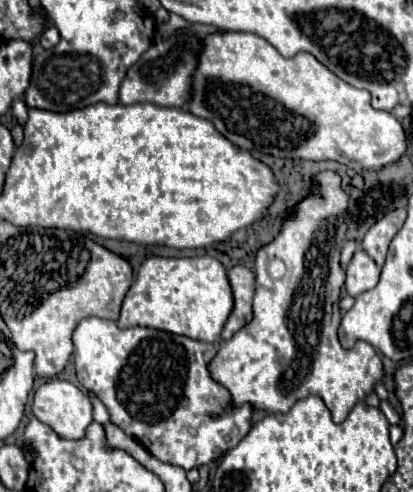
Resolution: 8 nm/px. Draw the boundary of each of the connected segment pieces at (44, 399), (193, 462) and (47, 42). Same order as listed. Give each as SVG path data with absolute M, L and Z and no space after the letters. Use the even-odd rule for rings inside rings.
M48 380L44 382L36 394L34 394L34 404L32 404L32 412L34 416L48 424L60 438L66 438L66 440L80 440L86 432L86 428L92 424L92 402L90 398L74 384L66 382L66 380Z
M86 318L74 330L74 364L82 388L96 394L108 408L112 422L140 442L152 456L160 462L180 466L186 472L218 460L250 430L252 406L242 404L230 410L230 392L208 372L208 364L216 352L216 346L208 342L142 326L122 330L114 320L104 318Z
M48 26L48 28L42 32L42 36L40 36L42 48L52 48L52 46L56 46L58 40L60 40L60 36L58 36L56 26Z

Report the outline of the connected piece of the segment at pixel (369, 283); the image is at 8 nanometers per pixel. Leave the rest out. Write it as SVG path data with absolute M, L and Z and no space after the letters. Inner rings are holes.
M356 248L348 268L346 268L346 292L350 296L358 296L366 290L372 290L378 284L380 278L380 268L364 254L362 248Z

